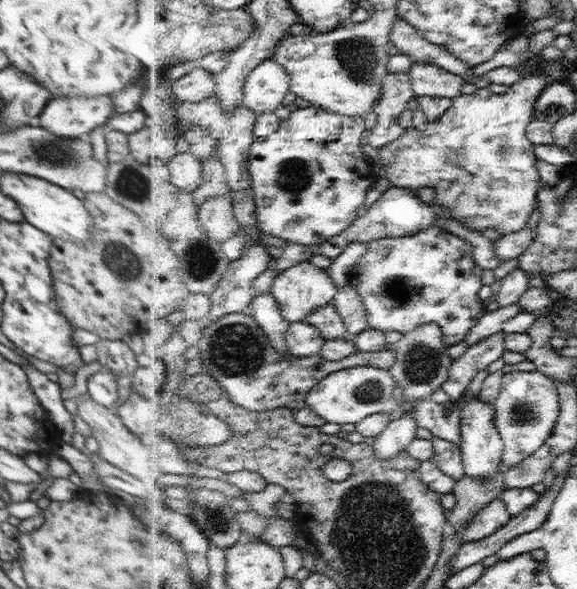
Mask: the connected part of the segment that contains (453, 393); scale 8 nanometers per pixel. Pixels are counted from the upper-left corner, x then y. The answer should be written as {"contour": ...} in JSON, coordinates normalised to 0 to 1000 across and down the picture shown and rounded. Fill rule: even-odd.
{"contour":[[[877,562],[841,574],[816,587],[797,608],[785,616],[782,640],[766,659],[785,681],[804,676],[816,650],[834,628],[844,626],[858,613],[875,604],[882,594],[875,582]]]}

